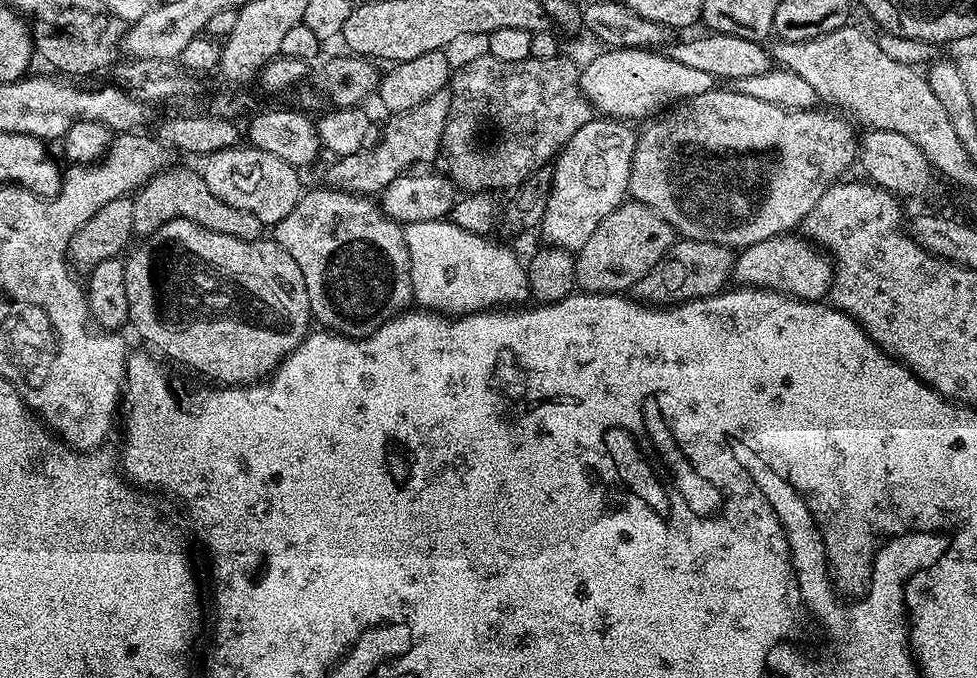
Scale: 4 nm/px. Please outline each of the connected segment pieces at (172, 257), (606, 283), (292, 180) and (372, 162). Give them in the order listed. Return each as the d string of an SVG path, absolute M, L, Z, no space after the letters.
M171 220L163 224L158 230L154 230L154 234L143 237L139 243L127 253L124 260L126 302L130 302L128 324L146 343L153 344L157 348L155 351L161 357L163 357L162 355L169 356L170 359L177 360L178 363L185 364L186 367L193 368L194 371L201 372L204 376L209 376L212 379L209 381L219 382L224 386L254 384L275 372L276 367L308 335L314 317L306 290L306 278L302 278L302 270L298 270L298 262L294 262L294 258L290 258L290 254L286 254L286 250L282 250L282 246L276 243L275 239L242 240L240 238L230 238L230 234L218 234L214 230L200 228L192 220Z
M629 199L606 214L606 218L598 222L598 230L590 234L586 246L575 253L576 288L586 292L627 293L654 270L673 242L674 230L653 208Z
M237 146L218 150L203 157L202 175L210 186L214 198L226 202L226 206L238 206L238 210L250 210L265 226L274 226L294 210L302 195L301 173L290 162L282 162L275 154L266 154L251 146Z
M445 90L426 98L422 106L414 110L393 112L387 117L384 128L379 129L378 139L372 147L360 152L333 159L333 164L324 172L323 183L329 188L357 194L379 194L394 178L405 175L411 164L424 160L428 155L439 157L442 134L446 130L446 118L450 114L451 91Z

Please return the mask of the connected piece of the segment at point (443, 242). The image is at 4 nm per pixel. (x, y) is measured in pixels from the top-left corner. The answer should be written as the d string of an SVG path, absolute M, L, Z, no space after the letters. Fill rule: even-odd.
M448 218L407 225L404 228L404 237L410 254L410 282L414 300L421 309L455 318L466 316L469 312L492 310L497 306L520 306L529 299L525 261L520 261L506 245L499 244L493 238L462 230L462 226L452 223Z

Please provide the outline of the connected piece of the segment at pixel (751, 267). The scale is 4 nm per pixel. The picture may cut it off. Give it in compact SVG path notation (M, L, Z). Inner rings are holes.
M785 234L754 242L754 246L739 249L736 264L732 267L735 283L750 288L769 288L783 292L796 300L820 302L832 289L833 261L827 252L800 234Z

